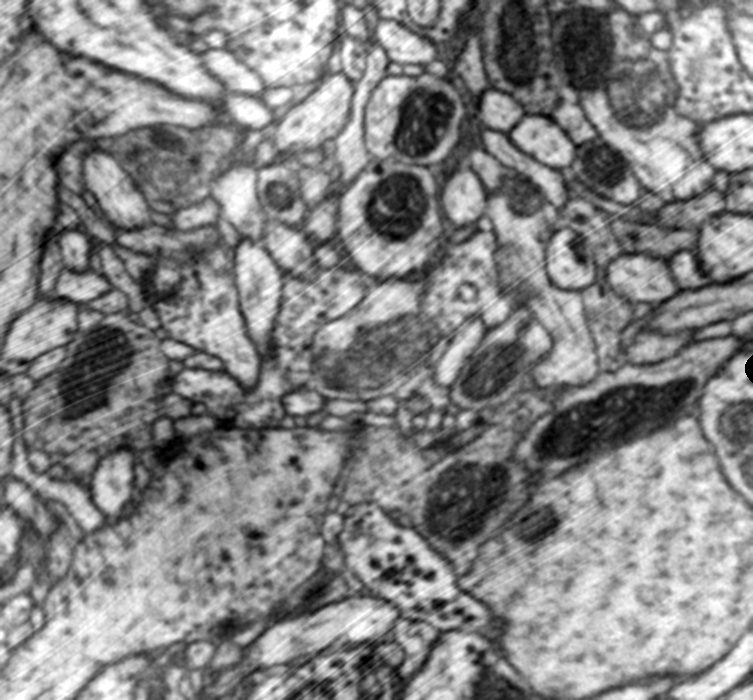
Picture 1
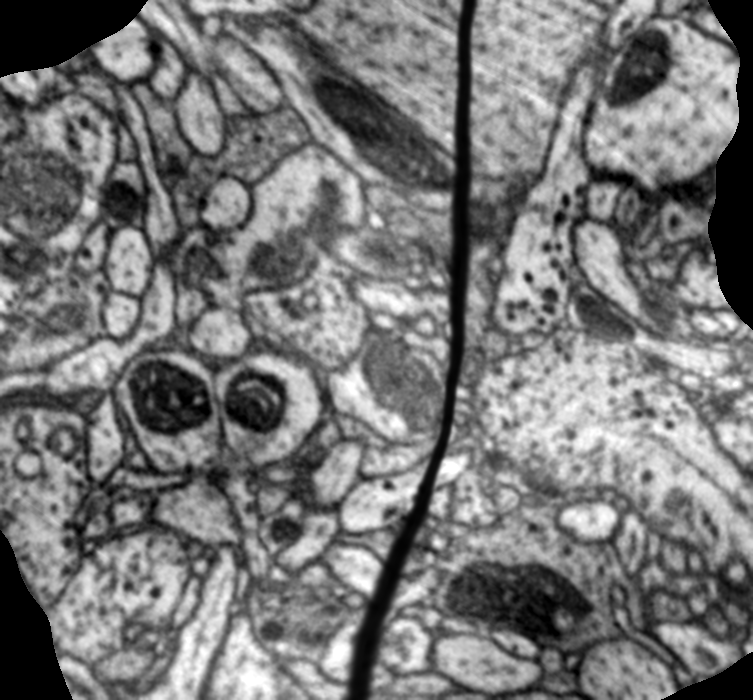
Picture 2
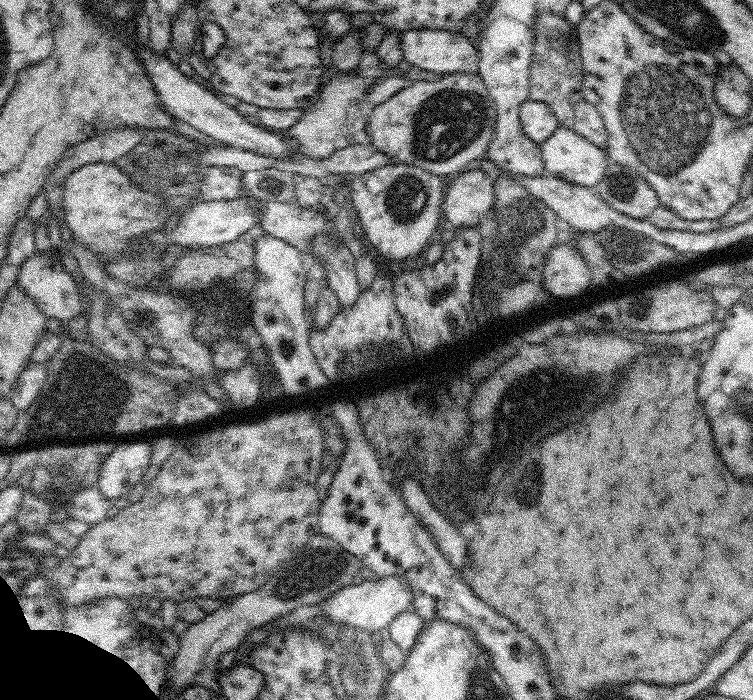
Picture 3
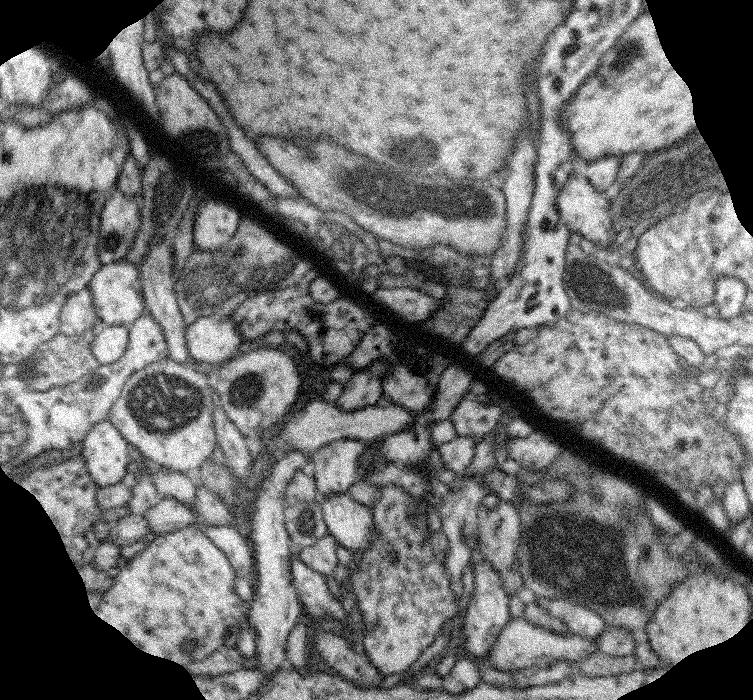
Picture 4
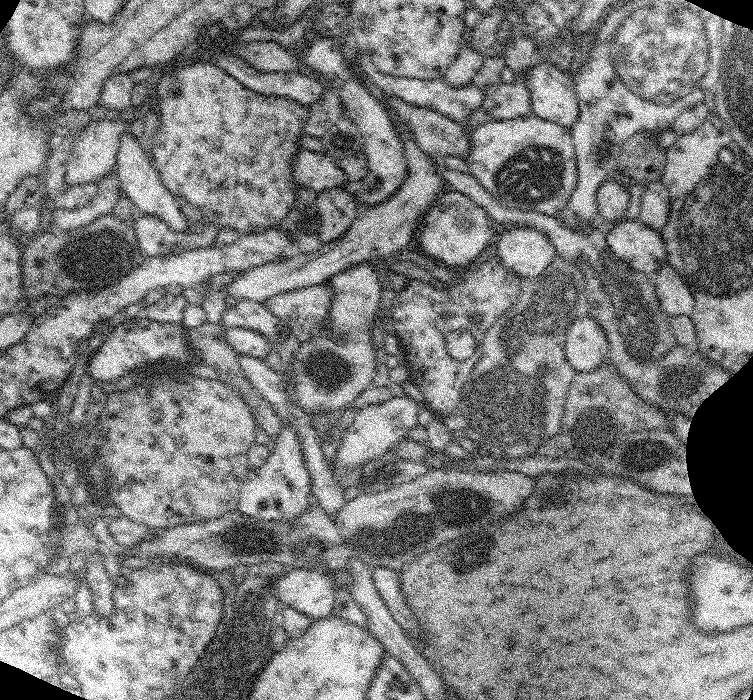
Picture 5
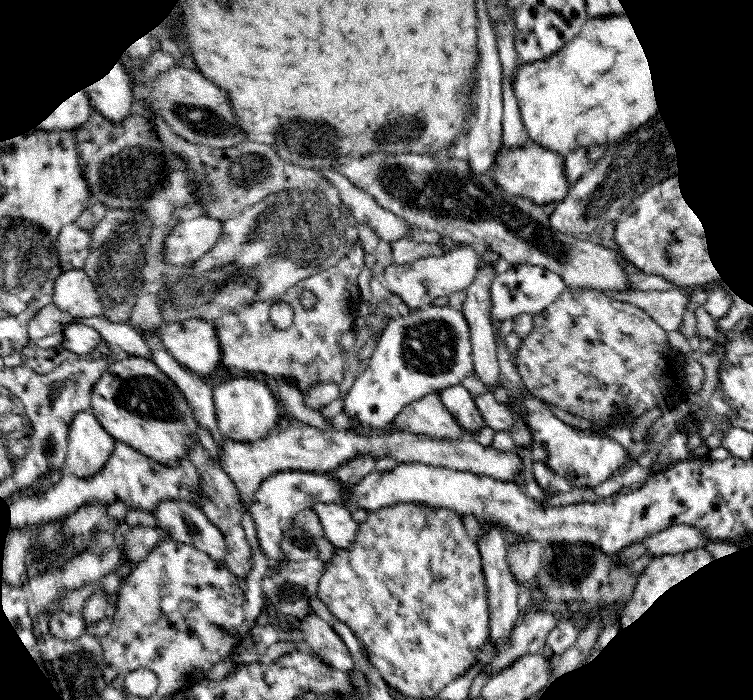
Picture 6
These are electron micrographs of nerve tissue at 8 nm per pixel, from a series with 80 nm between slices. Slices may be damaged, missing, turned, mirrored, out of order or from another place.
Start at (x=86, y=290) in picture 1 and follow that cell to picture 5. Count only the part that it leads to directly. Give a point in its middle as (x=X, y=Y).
(x=140, y=181)

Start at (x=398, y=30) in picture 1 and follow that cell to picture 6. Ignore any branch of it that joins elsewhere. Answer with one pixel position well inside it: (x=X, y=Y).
(x=90, y=440)

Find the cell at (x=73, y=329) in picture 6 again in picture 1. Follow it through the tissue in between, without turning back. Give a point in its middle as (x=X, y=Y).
(x=498, y=111)

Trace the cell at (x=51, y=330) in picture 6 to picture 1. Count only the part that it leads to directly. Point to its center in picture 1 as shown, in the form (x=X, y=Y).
(x=570, y=116)

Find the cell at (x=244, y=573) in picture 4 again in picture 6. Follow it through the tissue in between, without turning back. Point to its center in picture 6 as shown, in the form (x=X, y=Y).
(x=189, y=524)

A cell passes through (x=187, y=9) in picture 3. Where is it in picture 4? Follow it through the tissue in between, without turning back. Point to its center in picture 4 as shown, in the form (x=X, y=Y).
(x=227, y=658)

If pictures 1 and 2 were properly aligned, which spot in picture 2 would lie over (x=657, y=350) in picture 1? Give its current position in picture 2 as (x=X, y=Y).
(x=259, y=81)

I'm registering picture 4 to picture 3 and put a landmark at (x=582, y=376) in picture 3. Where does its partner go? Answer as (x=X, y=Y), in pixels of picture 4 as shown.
(x=296, y=150)

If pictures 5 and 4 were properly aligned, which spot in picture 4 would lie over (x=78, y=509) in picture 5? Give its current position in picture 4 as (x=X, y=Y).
(x=708, y=379)

